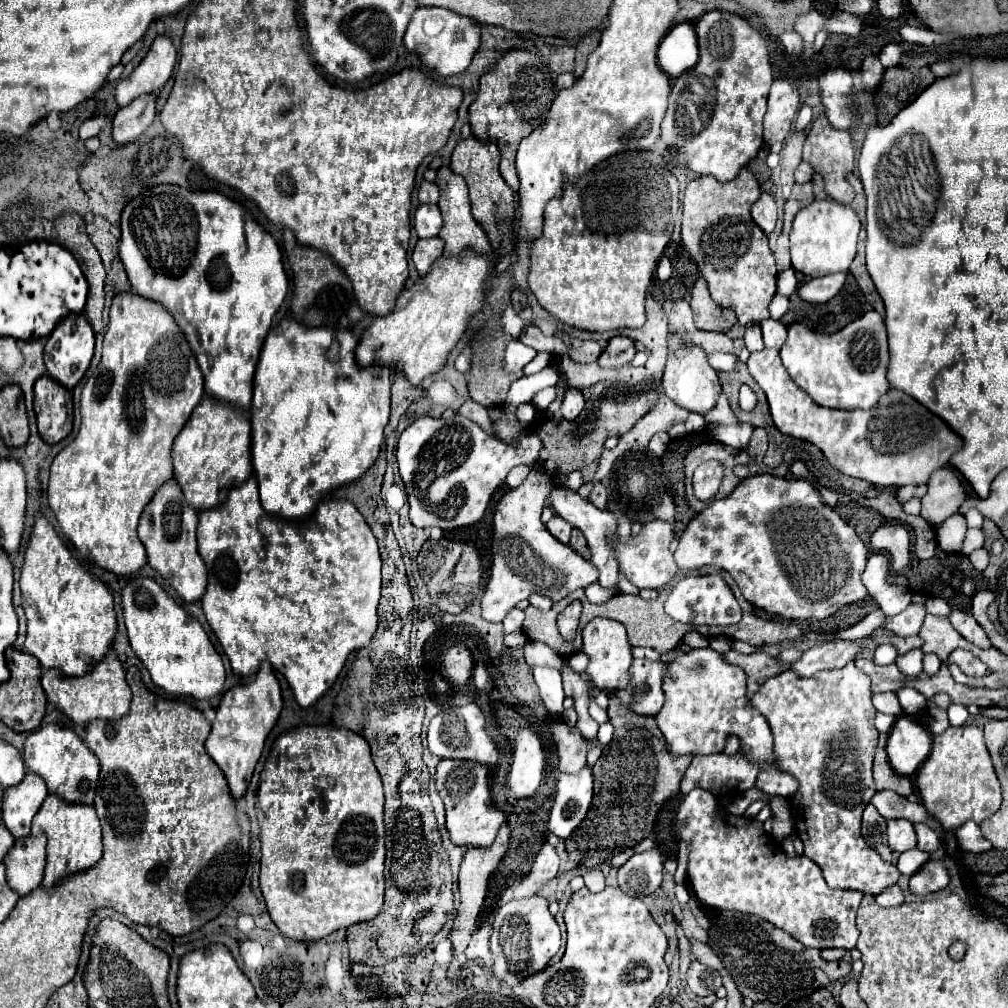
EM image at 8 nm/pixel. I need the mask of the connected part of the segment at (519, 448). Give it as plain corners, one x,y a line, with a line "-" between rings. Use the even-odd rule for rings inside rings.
460,414
438,420
418,418
398,440
398,464
408,492
410,522
416,528
440,526
442,530
476,524
506,474
518,464
534,468
540,448
542,440
534,430
530,430
530,436
522,432
522,440
512,446
486,434
476,422

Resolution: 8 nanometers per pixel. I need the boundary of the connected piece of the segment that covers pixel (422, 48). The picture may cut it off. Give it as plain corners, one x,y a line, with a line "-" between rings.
418,8
410,18
410,26
406,26
404,46
418,52
422,64
438,76
460,74
470,66
472,56
480,46
480,26
446,8

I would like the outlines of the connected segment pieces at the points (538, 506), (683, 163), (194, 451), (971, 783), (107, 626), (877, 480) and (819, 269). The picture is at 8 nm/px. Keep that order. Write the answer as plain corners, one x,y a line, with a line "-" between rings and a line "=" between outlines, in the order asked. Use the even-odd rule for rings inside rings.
534,468
518,488
508,490
496,504
492,568
488,586
482,596
482,618
488,622
502,622
510,608
534,592
558,602
578,588
586,588
598,582
598,570
594,564
584,560
570,546
558,542
540,520
544,502
552,488
552,476
542,472
542,468
=
722,10
706,12
696,24
696,34
700,46
700,60
692,70
680,74
674,80
670,106
662,122
660,138
670,152
672,168
686,168
694,174
714,176
718,182
728,182
738,176
742,166
746,166
750,160
756,158
758,150
764,144
762,120
766,114
768,90
772,86
772,70
764,38
742,16
=
204,396
194,408
190,420
174,440
174,478
180,484
188,504
192,508
206,510
222,504
228,492
252,476
252,438
250,438
250,414
230,408
230,404
218,404
=
948,726
944,734
934,736
932,742
932,752
924,760
924,764
916,772
916,786
920,792
920,798
926,806
926,810
942,822
946,830
956,830
960,828
966,820
976,820
978,824
992,816
1000,804
1002,804
1002,792
1000,792
1000,782
996,778
990,754
984,744
984,734
978,726
=
38,514
24,552
22,606
28,620
24,650
38,658
42,668
58,668
66,676
84,676
96,660
112,648
116,636
116,614
110,590
90,574
66,548
54,526
=
774,348
754,352
748,360
748,370
768,396
776,428
816,444
826,460
846,476
868,480
876,486
926,484
930,474
944,468
950,456
962,448
960,436
944,420
902,390
890,388
870,410
834,410
818,406
792,382
=
830,198
814,200
796,214
792,224
790,232
792,268
812,278
834,272
846,272
856,254
858,232
860,232
860,218
850,206
834,202

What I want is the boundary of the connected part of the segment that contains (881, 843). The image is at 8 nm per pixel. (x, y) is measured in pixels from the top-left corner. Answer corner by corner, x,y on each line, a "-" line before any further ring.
868,804
862,816
862,838
870,848
874,848
884,860
892,860
892,850
886,840
886,818
878,814
878,810

